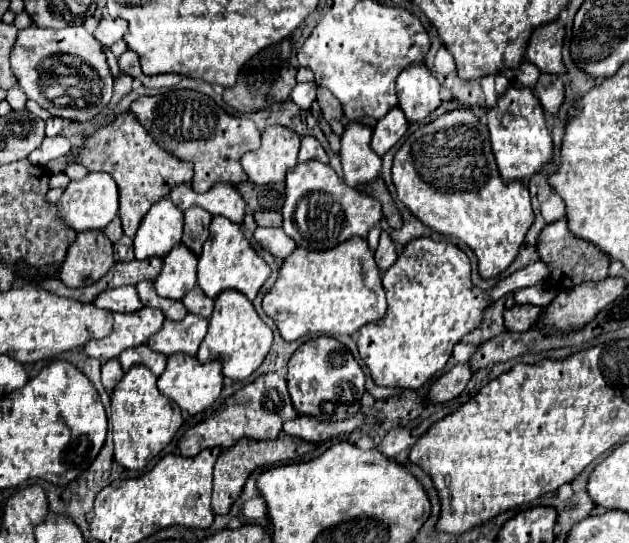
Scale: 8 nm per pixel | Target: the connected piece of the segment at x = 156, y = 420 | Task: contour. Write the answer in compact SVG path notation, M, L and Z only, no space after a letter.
M132 368L112 392L110 423L114 436L114 460L126 470L144 470L148 462L172 442L182 426L182 414L178 404L158 392L156 376L148 368Z

